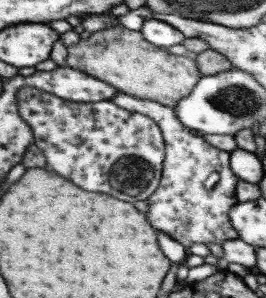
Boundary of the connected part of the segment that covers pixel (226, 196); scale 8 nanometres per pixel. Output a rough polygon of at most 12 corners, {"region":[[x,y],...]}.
{"region":[[121,91],[162,134],[147,222],[186,249],[237,239],[229,153]]}

